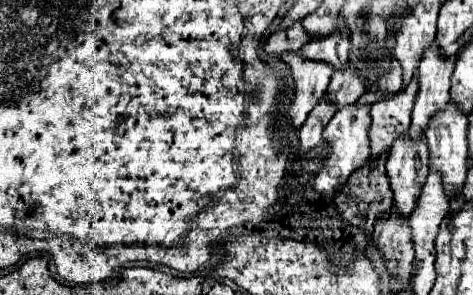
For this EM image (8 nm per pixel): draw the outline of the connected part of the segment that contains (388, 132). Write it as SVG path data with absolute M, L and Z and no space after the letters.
M418 79L400 91L372 105L372 125L370 125L370 159L378 159L388 153L398 137L404 137L412 119L412 105L418 91Z

